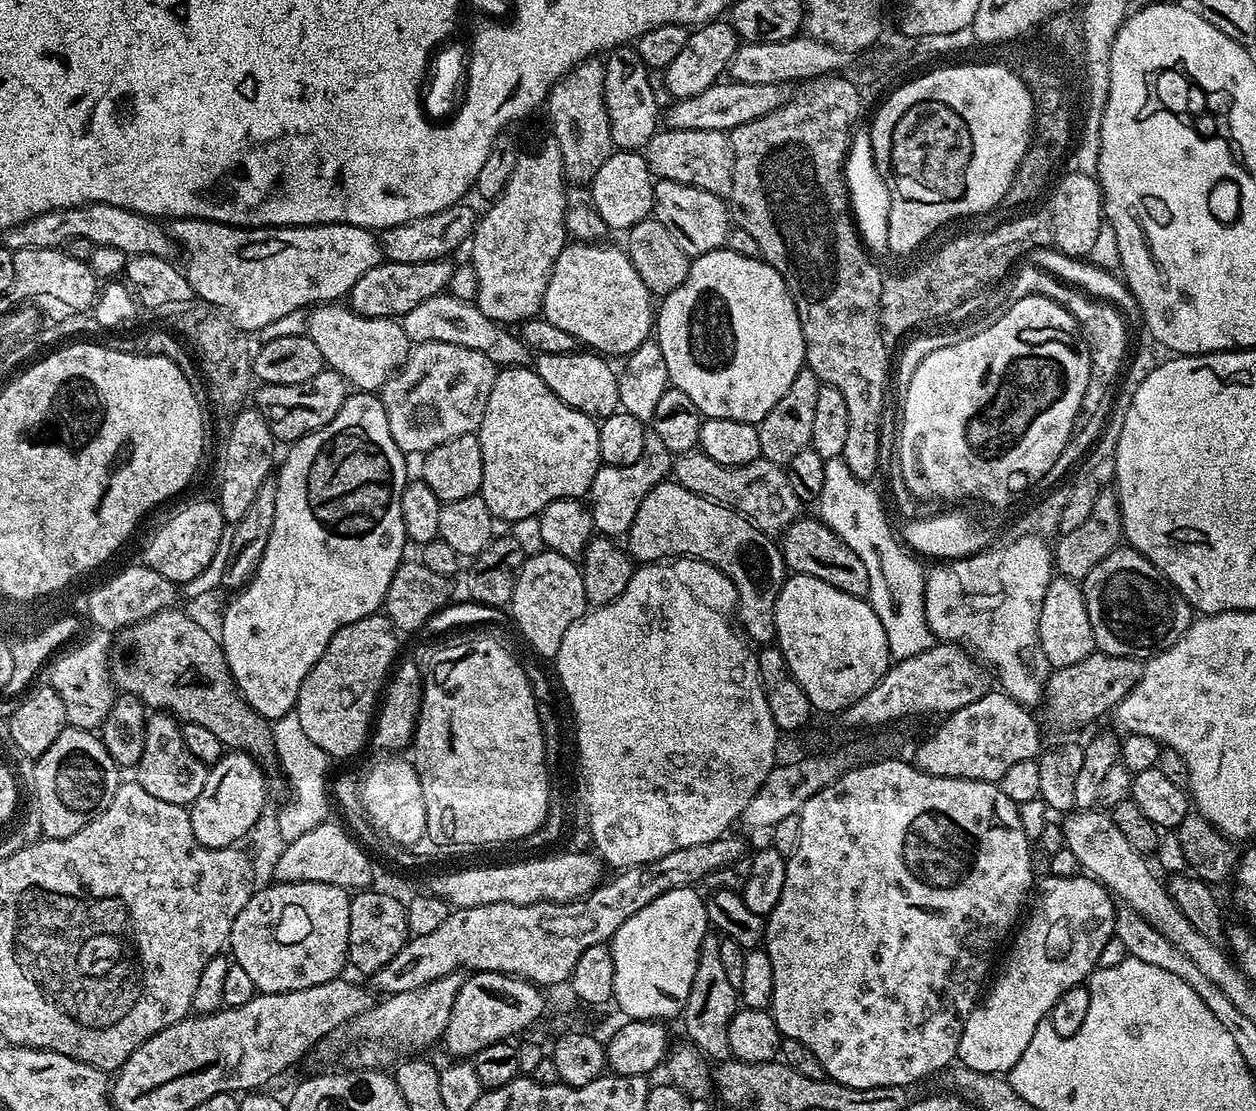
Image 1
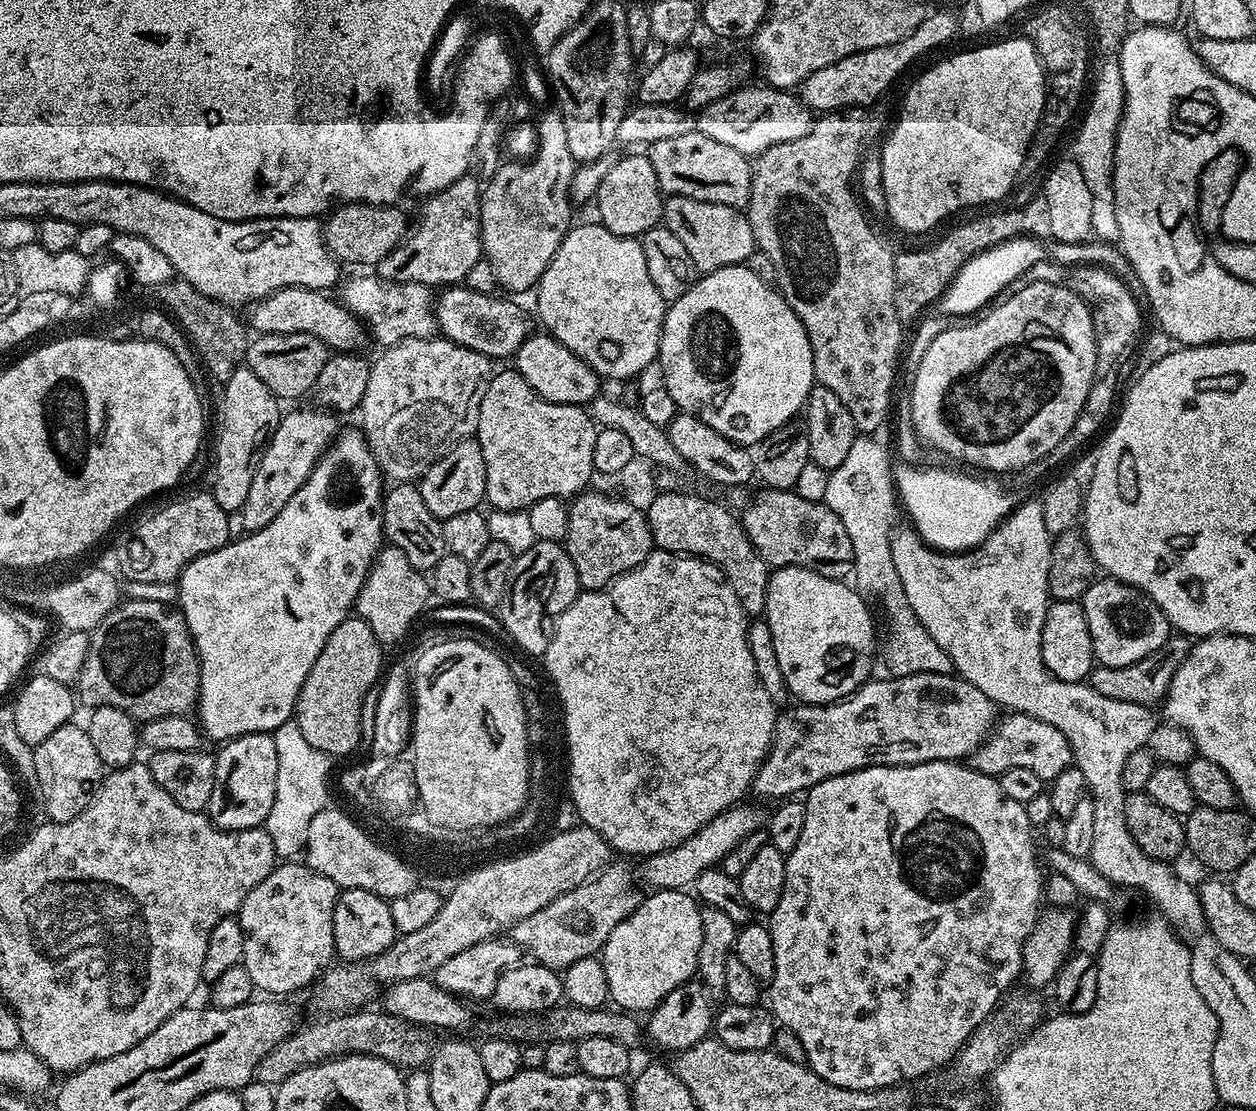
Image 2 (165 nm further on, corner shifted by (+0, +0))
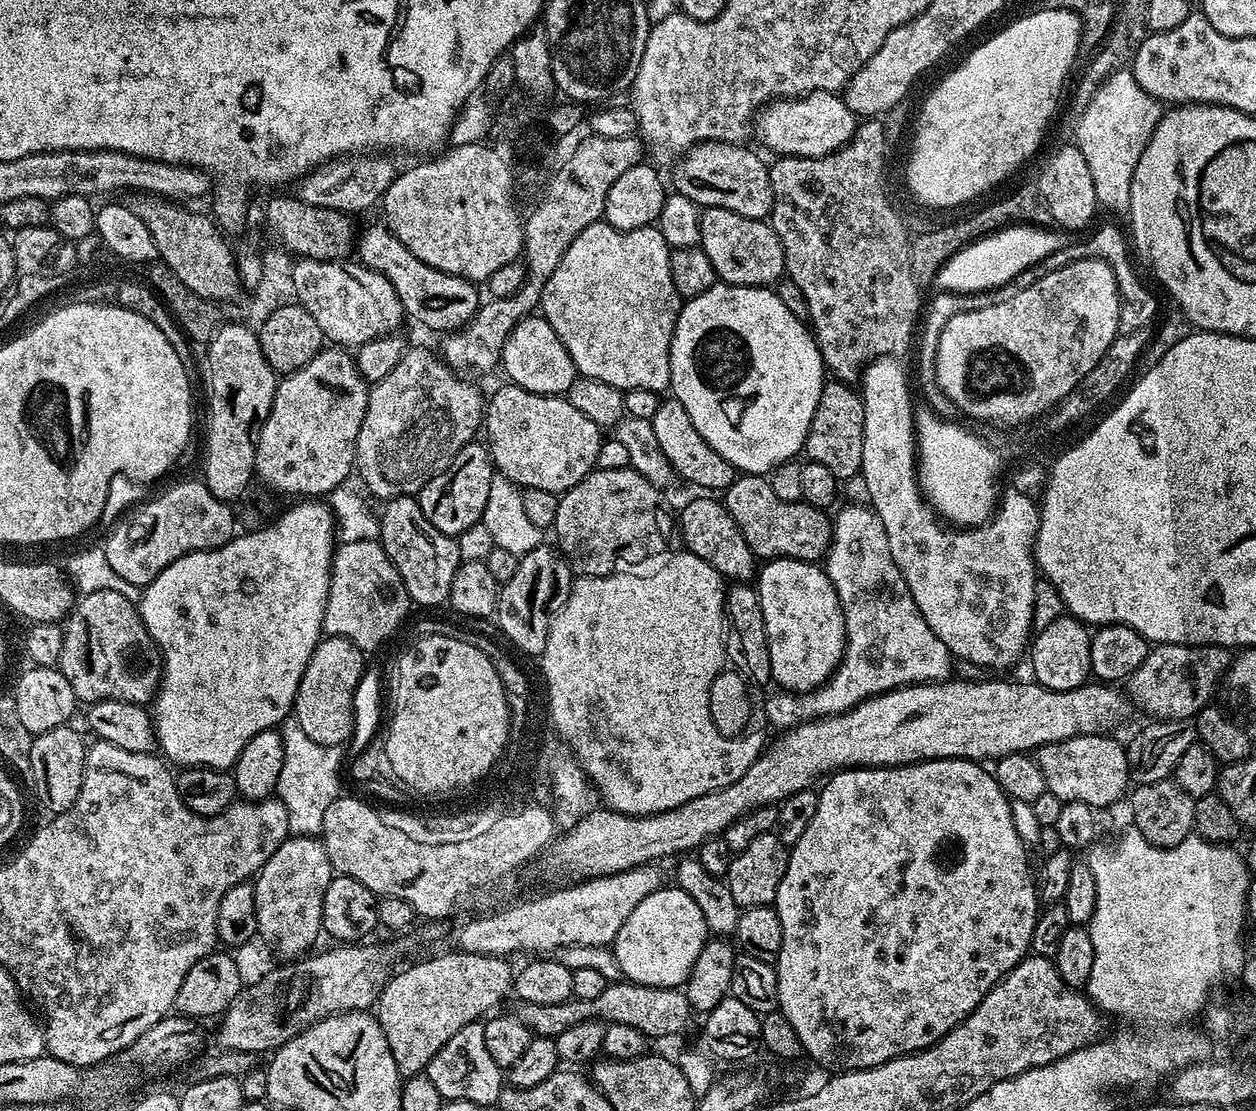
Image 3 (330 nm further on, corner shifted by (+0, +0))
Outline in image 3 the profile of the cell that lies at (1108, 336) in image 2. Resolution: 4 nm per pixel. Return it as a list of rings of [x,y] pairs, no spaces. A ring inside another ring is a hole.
[[[1100,228],[1089,240],[1084,240],[1081,244],[1065,243],[1057,252],[1050,253],[1037,264],[1027,268],[1025,272],[1019,272],[1012,281],[1016,283],[1016,289],[1021,292],[1038,278],[1046,278],[1048,272],[1058,270],[1075,260],[1104,260],[1110,266],[1110,270],[1114,270],[1114,278],[1120,291],[1120,332],[1133,332],[1139,328],[1148,328],[1151,325],[1152,315],[1156,312],[1156,300],[1148,293],[1147,286],[1140,281],[1139,274],[1132,269],[1132,260],[1128,257],[1130,244],[1126,236],[1125,240],[1123,234],[1116,228]]]

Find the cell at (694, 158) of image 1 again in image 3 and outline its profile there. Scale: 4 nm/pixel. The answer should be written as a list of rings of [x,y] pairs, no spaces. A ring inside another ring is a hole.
[[[707,140],[704,144],[696,144],[675,161],[672,172],[672,184],[679,195],[690,198],[701,209],[721,208],[734,214],[742,214],[742,218],[763,220],[772,215],[772,187],[770,186],[769,165],[760,161],[760,156],[743,143],[727,144],[717,140]]]

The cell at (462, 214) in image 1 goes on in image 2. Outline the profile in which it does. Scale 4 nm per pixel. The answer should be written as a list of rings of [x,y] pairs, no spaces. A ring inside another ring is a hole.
[[[341,204],[323,221],[324,244],[341,265],[375,266],[409,235],[408,216],[402,209],[387,204]]]

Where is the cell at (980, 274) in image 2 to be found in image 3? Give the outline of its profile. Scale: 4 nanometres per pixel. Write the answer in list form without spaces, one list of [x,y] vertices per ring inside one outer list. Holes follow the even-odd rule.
[[[1009,226],[982,240],[973,240],[961,252],[951,256],[938,270],[934,284],[941,292],[986,292],[1010,282],[1019,272],[1037,264],[1062,246],[1054,233],[1040,226]]]

